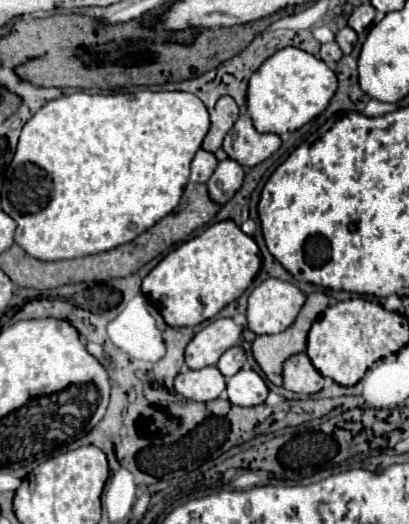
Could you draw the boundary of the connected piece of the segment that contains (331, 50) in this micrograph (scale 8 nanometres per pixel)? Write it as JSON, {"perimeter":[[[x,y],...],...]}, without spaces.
{"perimeter":[[[336,42],[322,44],[322,48],[320,48],[320,58],[322,58],[326,64],[334,66],[334,64],[342,58],[342,50],[340,50],[340,46],[338,46]]]}

